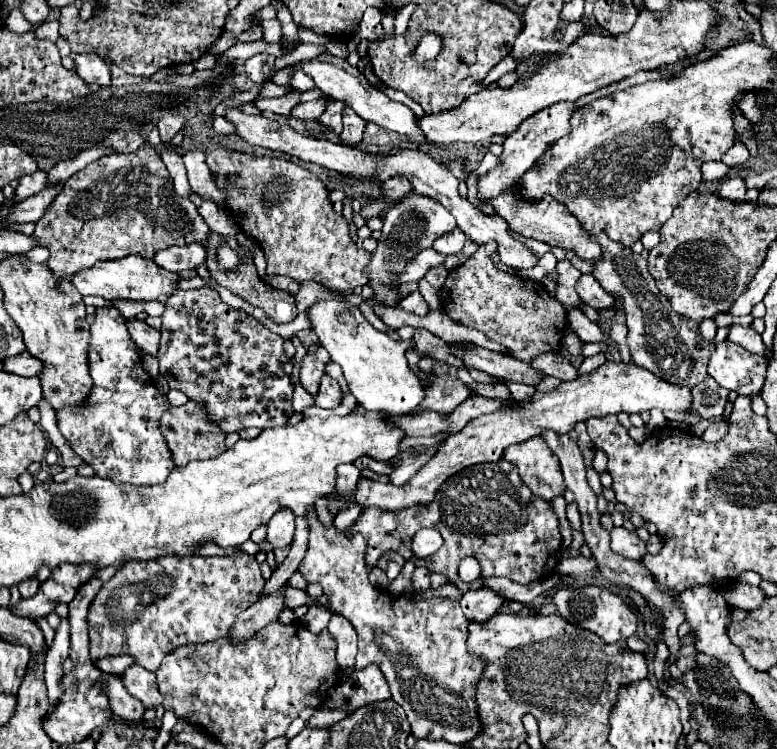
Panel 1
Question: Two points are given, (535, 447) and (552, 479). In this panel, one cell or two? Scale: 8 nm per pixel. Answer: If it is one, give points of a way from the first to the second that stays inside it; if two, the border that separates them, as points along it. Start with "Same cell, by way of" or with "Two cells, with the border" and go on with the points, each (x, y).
Same cell, by way of (549, 479)

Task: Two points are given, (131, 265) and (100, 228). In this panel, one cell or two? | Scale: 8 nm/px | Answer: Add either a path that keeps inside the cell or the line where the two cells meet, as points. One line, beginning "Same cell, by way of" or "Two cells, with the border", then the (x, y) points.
Two cells, with the border (71, 281), (73, 275), (76, 275), (80, 270), (94, 267), (94, 264), (100, 260), (117, 260), (129, 255), (138, 255), (142, 258), (152, 259)

